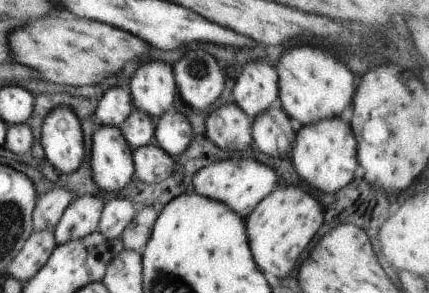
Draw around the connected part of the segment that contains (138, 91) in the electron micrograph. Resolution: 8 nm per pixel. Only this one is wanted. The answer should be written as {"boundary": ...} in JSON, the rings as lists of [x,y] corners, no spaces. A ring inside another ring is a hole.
{"boundary":[[[164,57],[161,61],[141,65],[130,75],[130,94],[135,108],[146,111],[152,119],[158,119],[173,109],[178,89],[174,66]]]}

